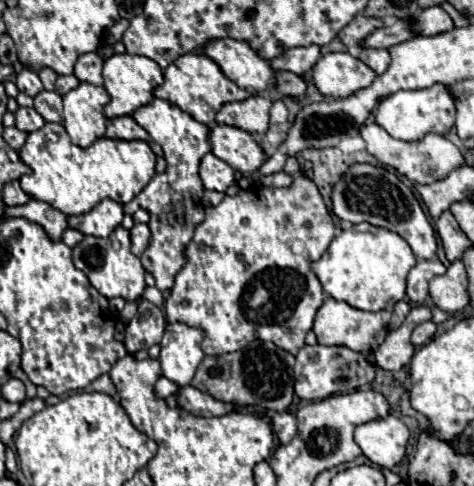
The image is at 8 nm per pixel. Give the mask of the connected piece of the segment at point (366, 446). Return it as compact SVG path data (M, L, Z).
M390 414L382 420L372 420L356 428L356 444L374 464L392 470L406 454L410 432L406 424Z

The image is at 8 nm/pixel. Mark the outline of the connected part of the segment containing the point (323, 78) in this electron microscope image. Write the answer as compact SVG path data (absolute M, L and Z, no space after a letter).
M348 52L326 54L312 68L312 80L326 98L346 98L356 90L370 86L374 78L374 70Z

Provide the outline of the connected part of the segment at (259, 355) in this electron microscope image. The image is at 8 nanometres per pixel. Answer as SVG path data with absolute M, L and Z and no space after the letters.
M252 342L244 350L206 356L198 366L198 372L190 386L210 394L220 402L232 402L238 406L260 406L266 410L284 412L294 398L294 356L272 342Z

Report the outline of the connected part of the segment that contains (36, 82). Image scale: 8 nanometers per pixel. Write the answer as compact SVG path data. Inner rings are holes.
M24 68L24 70L16 76L16 86L18 86L20 92L24 92L24 94L28 94L28 96L32 96L32 98L34 98L38 92L42 92L42 82L40 82L38 74L36 74L34 70L28 70L28 68Z

